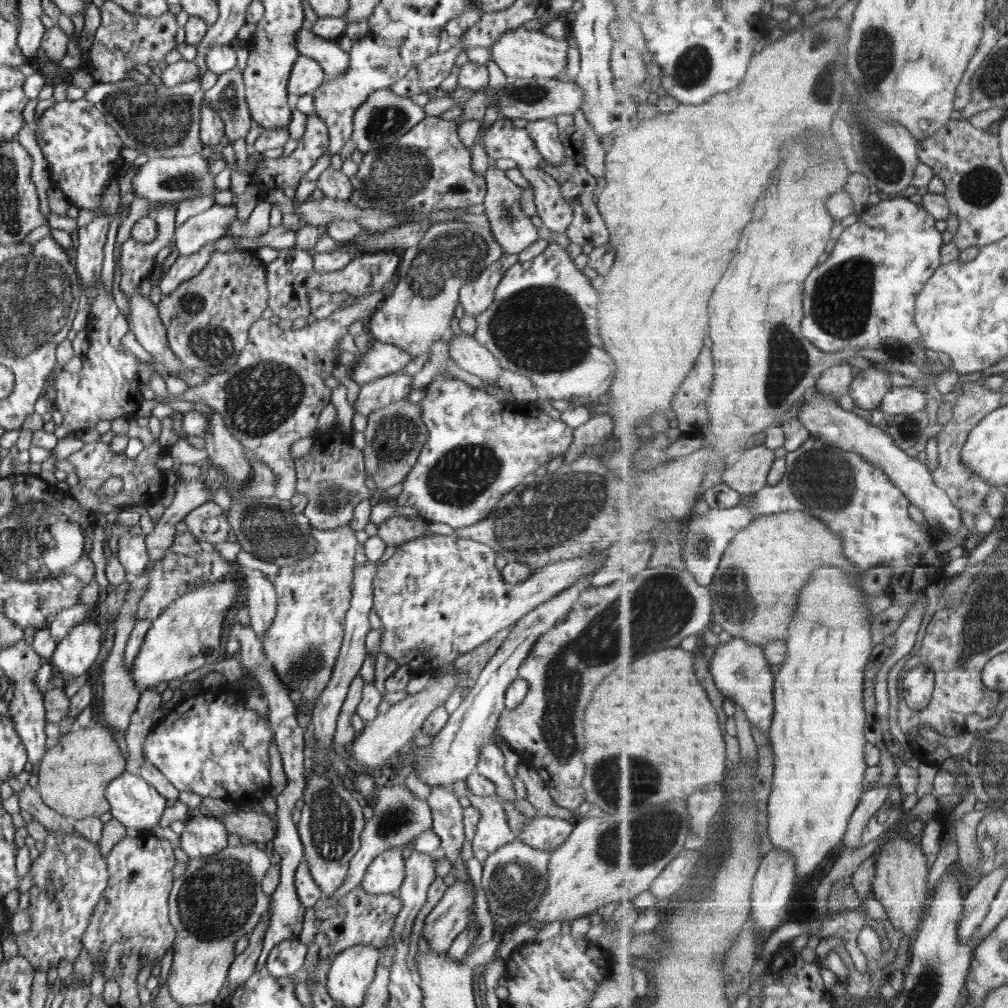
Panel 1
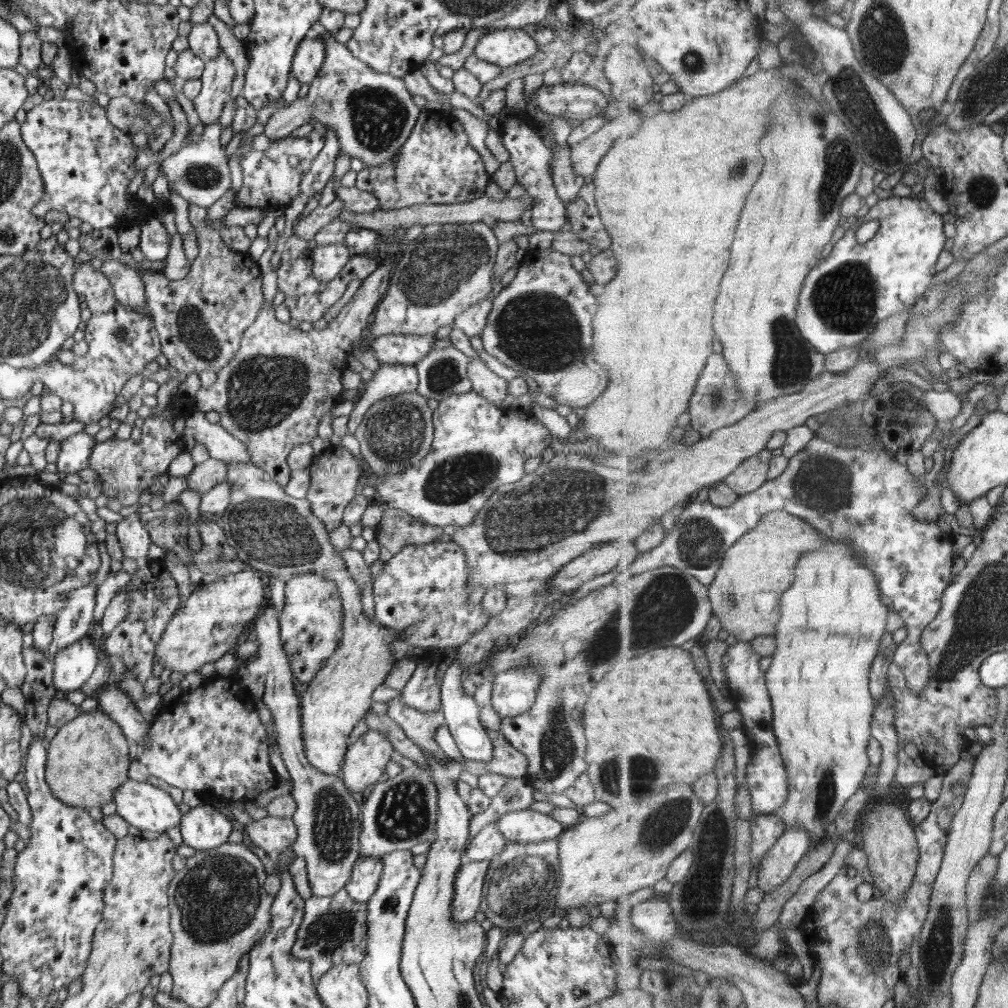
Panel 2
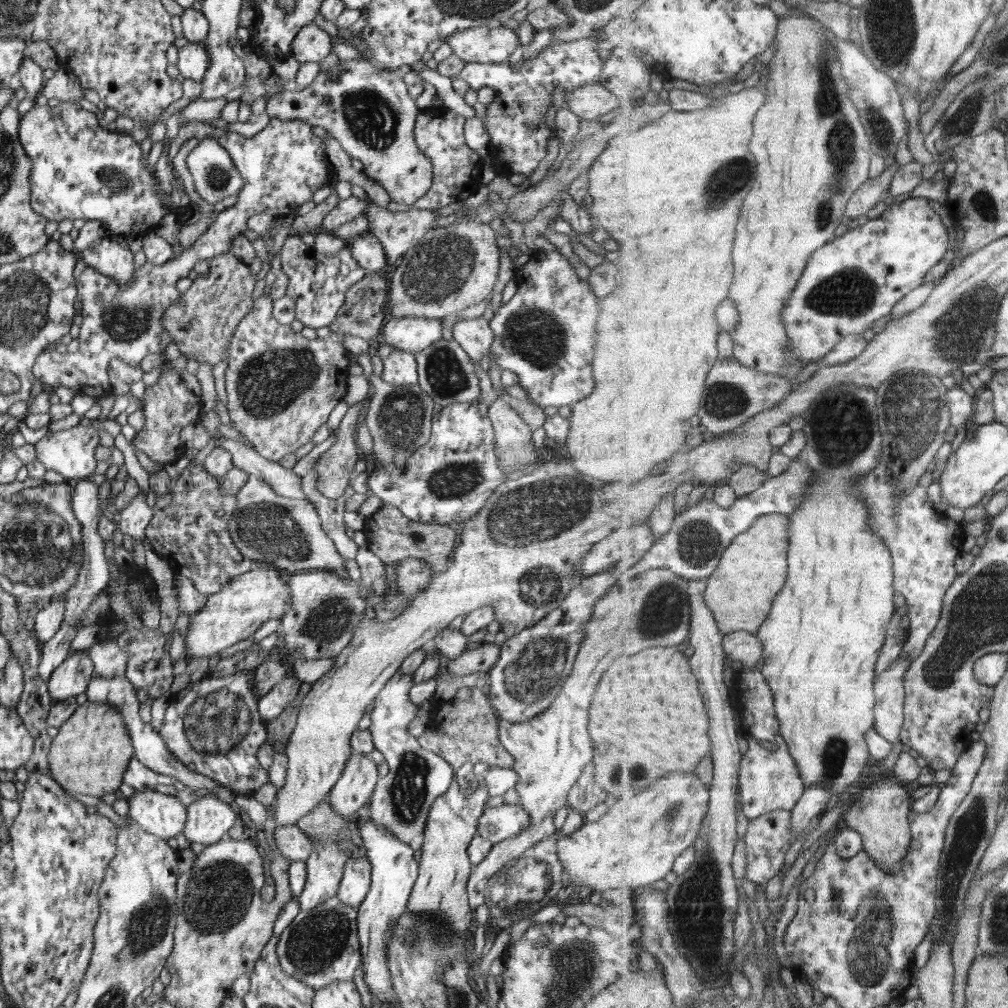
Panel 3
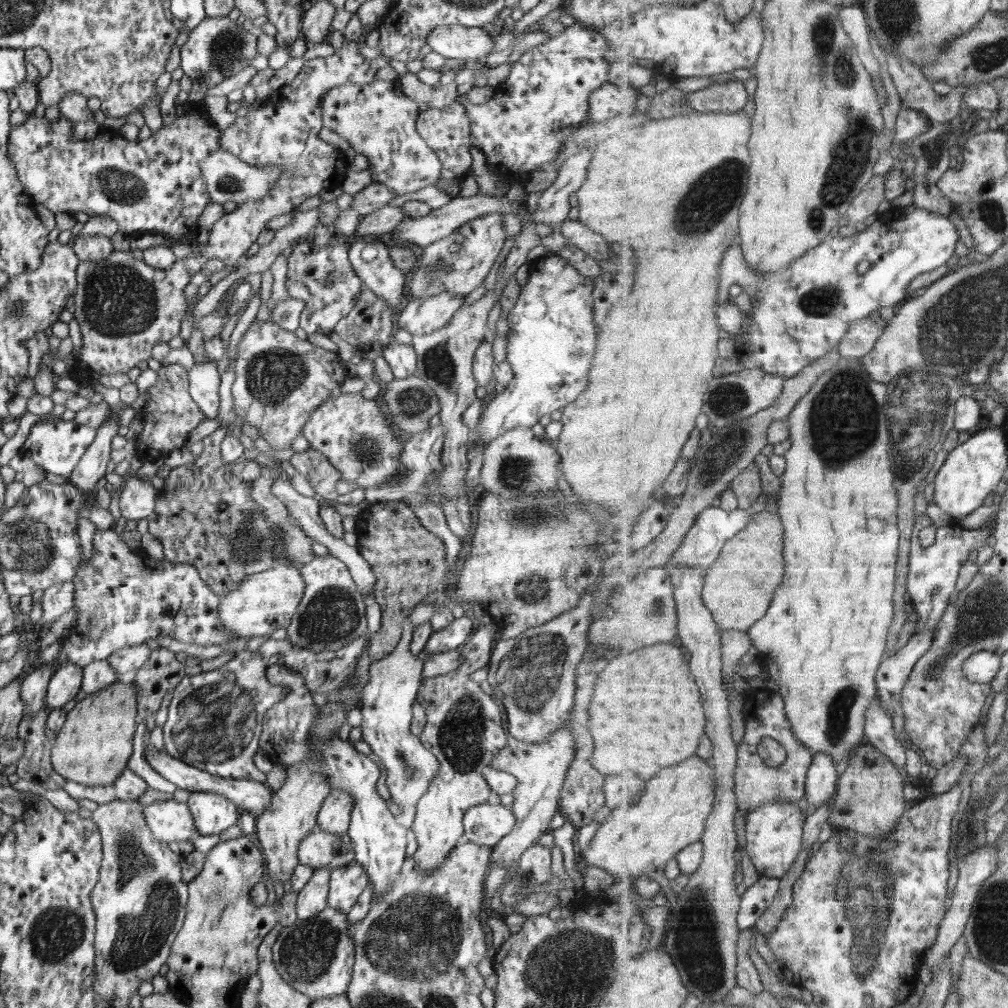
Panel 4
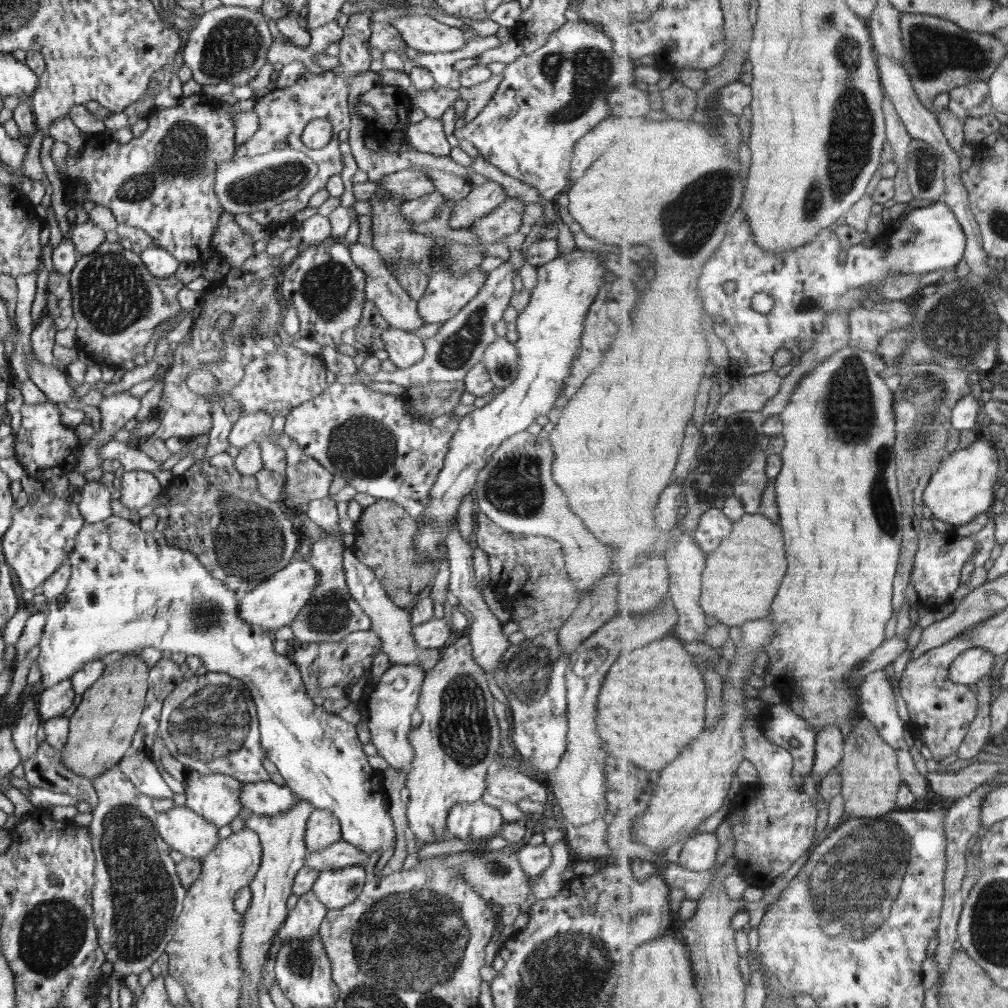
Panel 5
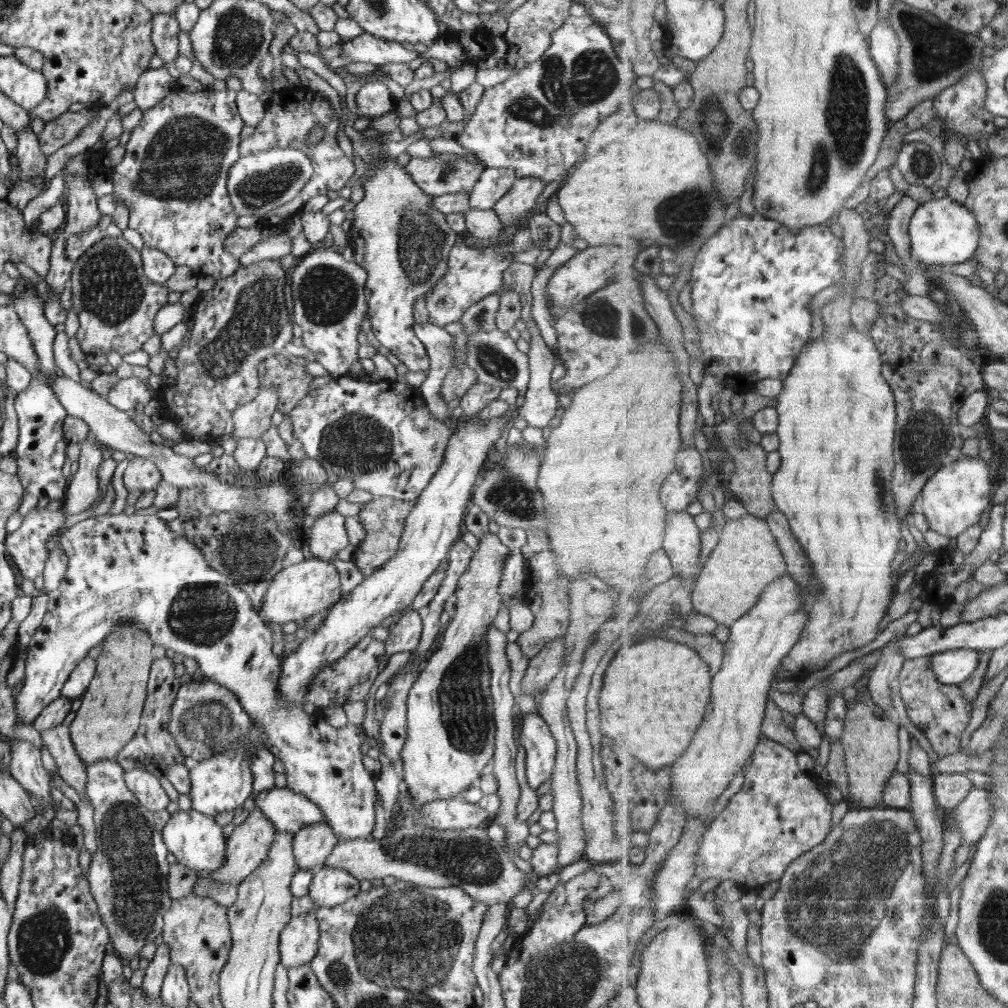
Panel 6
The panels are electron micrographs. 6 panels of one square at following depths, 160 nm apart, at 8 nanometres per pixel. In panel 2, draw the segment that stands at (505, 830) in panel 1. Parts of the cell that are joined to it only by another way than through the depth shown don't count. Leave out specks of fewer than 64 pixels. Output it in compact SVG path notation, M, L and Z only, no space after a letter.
M496 822L489 823L475 838L470 840L467 856L472 861L490 861L500 854L508 843L496 827Z

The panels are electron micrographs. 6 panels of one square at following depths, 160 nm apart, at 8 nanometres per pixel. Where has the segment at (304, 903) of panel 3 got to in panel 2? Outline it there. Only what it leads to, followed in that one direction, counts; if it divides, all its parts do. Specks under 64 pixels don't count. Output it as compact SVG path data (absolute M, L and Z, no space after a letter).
M270 600L253 623L259 642L256 660L237 670L236 680L243 693L253 702L263 702L270 709L280 754L294 782L291 791L298 808L294 812L297 838L292 851L305 860L307 877L313 897L330 897L345 888L352 874L354 861L360 849L360 806L344 787L342 778L324 775L312 767L306 759L301 729L301 712L298 692L301 688L294 683L291 664L281 645L279 618Z

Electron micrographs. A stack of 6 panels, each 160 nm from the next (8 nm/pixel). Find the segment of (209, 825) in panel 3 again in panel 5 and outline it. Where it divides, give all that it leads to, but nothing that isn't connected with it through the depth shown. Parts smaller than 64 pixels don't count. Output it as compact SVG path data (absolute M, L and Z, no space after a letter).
M189 772L186 782L186 807L190 808L194 813L206 819L212 826L220 829L225 826L230 826L231 822L239 816L242 810L240 804L240 789L242 789L242 782L224 774L200 774L197 772Z

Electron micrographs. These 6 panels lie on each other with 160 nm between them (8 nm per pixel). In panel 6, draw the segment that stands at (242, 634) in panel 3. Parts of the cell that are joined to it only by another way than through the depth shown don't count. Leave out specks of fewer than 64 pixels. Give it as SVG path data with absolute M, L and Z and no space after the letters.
M308 556L304 562L283 568L266 586L265 598L262 600L258 614L265 622L302 622L312 618L325 608L332 606L342 595L337 563L322 562L316 557Z

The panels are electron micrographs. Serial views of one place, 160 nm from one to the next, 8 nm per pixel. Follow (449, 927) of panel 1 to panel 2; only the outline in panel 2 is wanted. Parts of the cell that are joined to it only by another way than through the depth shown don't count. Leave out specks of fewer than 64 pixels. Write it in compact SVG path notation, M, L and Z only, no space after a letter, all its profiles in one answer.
M491 860L472 861L461 865L454 881L455 895L452 899L452 919L463 923L473 920L480 910L484 879Z

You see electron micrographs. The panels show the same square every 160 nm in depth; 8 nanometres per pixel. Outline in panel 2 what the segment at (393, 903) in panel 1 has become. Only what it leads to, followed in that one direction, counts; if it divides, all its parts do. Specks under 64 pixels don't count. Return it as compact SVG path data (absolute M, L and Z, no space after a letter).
M346 889L330 897L311 897L305 900L305 912L291 953L309 963L311 978L317 982L327 970L338 964L360 964L367 945L368 904L352 901Z

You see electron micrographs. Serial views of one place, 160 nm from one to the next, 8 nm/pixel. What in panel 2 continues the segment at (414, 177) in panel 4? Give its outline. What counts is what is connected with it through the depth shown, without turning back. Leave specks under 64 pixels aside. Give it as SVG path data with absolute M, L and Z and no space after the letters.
M334 35L327 38L325 51L322 68L309 85L308 96L298 97L294 103L274 112L265 125L264 134L270 140L281 139L302 124L317 121L337 134L344 153L359 158L364 165L392 164L420 116L420 107L412 101L413 96L401 78L370 69L354 57L347 46L338 43Z

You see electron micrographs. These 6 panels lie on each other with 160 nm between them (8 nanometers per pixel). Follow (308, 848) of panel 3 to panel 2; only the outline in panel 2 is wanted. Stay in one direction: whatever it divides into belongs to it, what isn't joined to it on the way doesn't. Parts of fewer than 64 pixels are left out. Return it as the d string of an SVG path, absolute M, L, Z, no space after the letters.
M269 815L263 819L253 820L243 832L248 844L260 847L272 856L288 851L297 838L293 819Z

